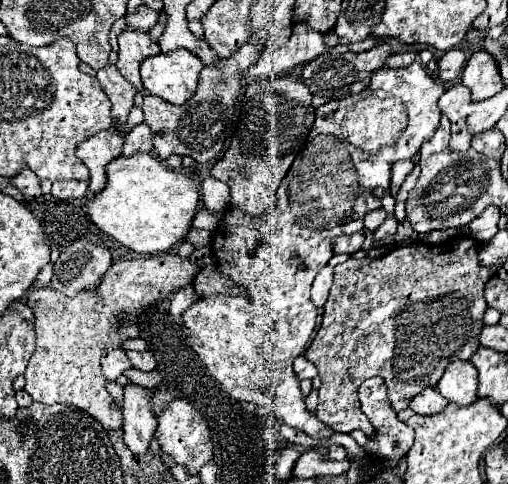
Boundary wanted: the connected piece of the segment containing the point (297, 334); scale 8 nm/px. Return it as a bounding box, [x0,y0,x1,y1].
[182,62,444,438]

